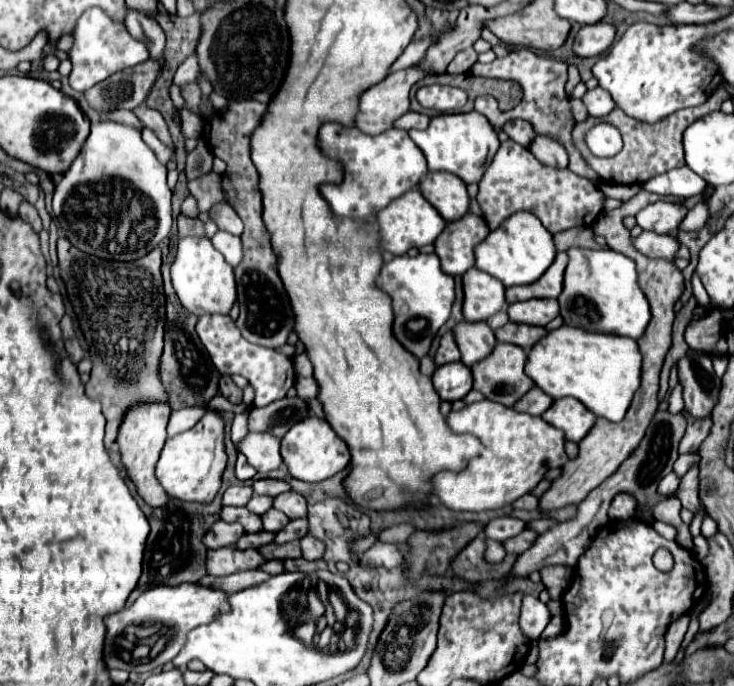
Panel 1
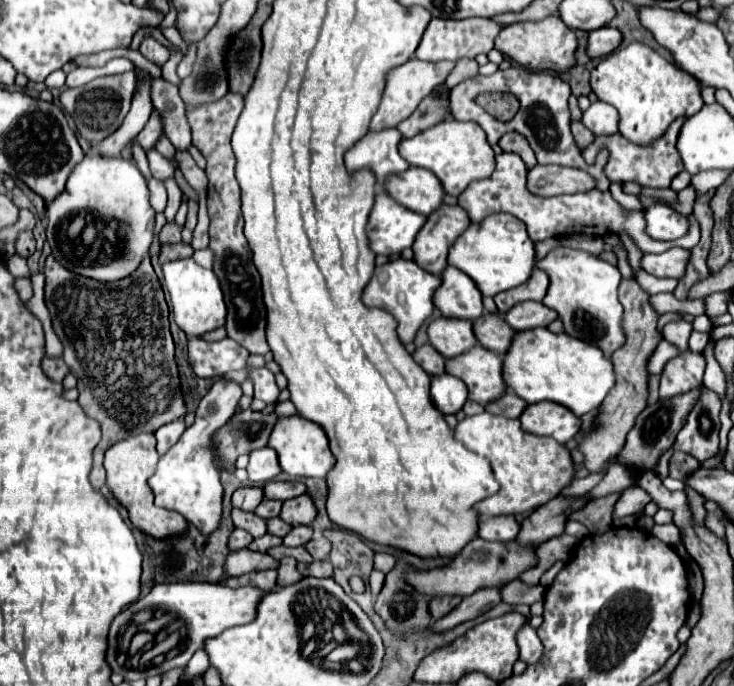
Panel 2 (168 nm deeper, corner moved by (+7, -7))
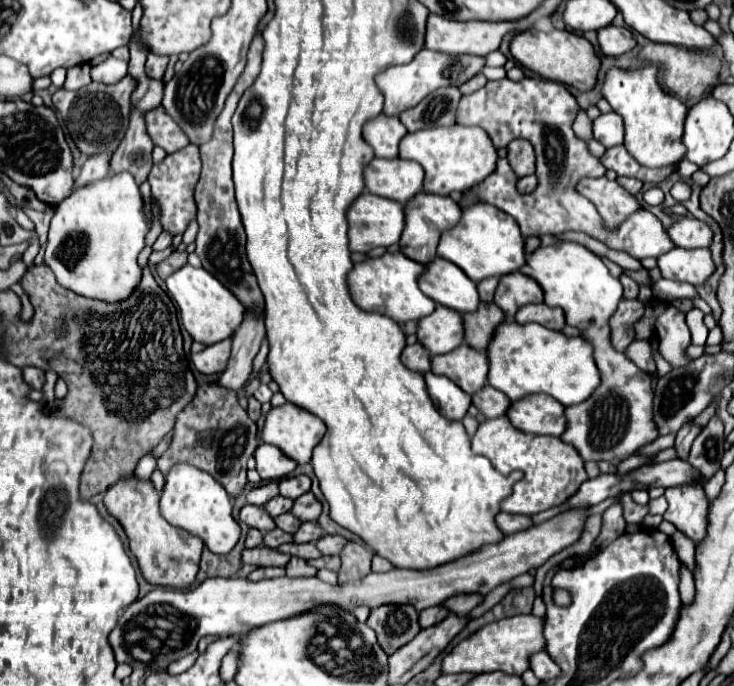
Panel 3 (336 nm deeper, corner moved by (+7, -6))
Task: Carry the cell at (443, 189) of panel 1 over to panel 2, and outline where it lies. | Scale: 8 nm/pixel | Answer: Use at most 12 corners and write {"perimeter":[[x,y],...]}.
{"perimeter":[[417,166],[389,176],[383,188],[425,216],[445,196],[437,176]]}

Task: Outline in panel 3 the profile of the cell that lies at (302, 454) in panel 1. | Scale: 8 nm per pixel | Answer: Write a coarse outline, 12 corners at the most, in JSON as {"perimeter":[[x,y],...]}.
{"perimeter":[[273,407],[261,431],[297,465],[325,435],[313,413]]}

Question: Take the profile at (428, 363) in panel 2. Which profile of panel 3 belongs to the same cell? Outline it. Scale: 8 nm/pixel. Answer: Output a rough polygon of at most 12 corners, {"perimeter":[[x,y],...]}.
{"perimeter":[[421,343],[407,345],[401,361],[411,371],[431,371],[431,353]]}

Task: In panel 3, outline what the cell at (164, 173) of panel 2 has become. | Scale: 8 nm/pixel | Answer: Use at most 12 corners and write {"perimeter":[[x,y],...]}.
{"perimeter":[[199,147],[167,155],[149,173],[161,225],[173,235],[195,219]]}

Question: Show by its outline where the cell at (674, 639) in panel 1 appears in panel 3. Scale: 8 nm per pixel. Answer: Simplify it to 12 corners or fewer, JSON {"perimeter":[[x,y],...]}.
{"perimeter":[[681,567],[681,599],[691,605],[695,599],[695,583],[689,569]]}

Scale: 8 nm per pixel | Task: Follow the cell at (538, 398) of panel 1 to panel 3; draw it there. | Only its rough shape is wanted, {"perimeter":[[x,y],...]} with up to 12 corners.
{"perimeter":[[485,385],[473,395],[483,417],[503,417],[511,399]]}

